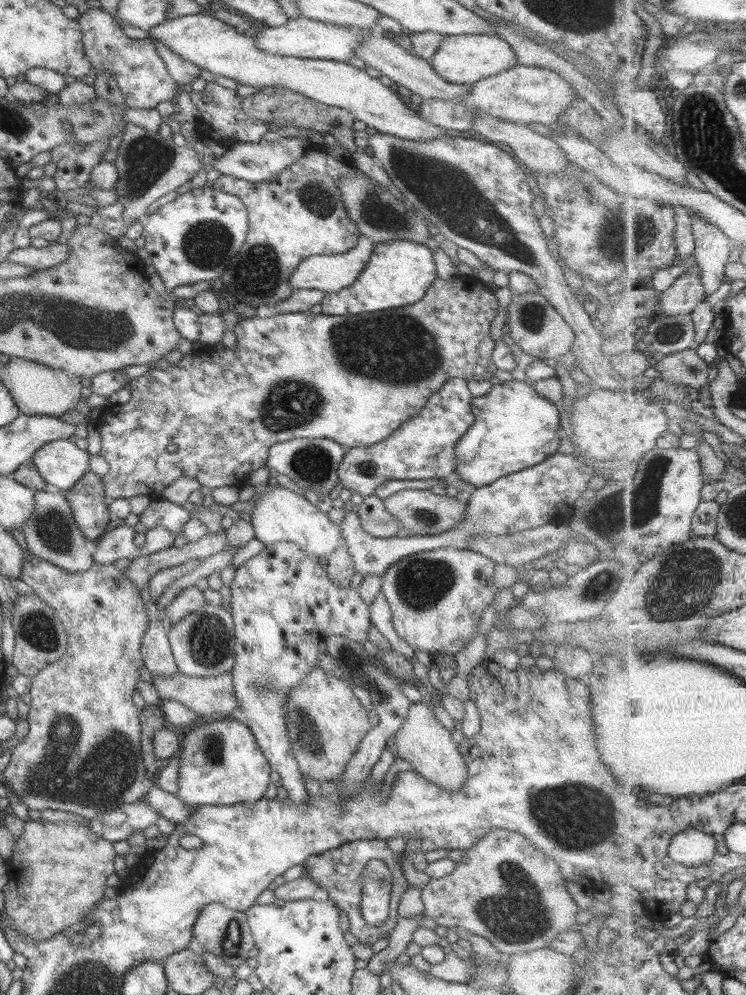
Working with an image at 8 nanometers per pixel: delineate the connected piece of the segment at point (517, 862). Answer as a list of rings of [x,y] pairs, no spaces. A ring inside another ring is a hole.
[[[493,830],[463,852],[449,874],[431,879],[420,890],[425,918],[448,930],[457,926],[482,936],[503,957],[545,948],[558,934],[576,928],[575,914],[579,908],[564,885],[558,866],[548,856],[533,849],[523,836],[505,830]]]

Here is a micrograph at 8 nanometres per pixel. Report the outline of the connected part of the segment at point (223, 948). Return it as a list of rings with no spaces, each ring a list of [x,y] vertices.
[[[217,903],[206,904],[197,914],[192,926],[192,937],[205,952],[219,957],[225,964],[236,967],[247,960],[247,952],[254,947],[246,915],[235,912]]]

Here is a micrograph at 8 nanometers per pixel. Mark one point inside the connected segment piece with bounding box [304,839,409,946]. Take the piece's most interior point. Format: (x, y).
(338, 871)

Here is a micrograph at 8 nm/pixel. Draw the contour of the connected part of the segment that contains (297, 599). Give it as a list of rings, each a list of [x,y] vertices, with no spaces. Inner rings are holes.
[[[277,542],[275,544],[264,545],[263,549],[259,551],[257,555],[253,555],[253,557],[250,557],[245,563],[242,563],[239,567],[235,568],[233,580],[231,581],[229,588],[231,592],[230,615],[232,623],[234,624],[235,645],[235,660],[231,670],[229,670],[229,674],[232,676],[233,696],[235,696],[235,702],[237,702],[237,713],[233,713],[231,719],[243,724],[249,732],[251,732],[251,736],[253,736],[253,740],[255,740],[255,746],[257,746],[257,749],[259,749],[262,756],[265,756],[270,771],[277,772],[279,775],[281,786],[283,787],[283,790],[287,792],[286,799],[291,804],[304,804],[306,798],[308,798],[307,792],[303,787],[304,780],[299,773],[295,759],[293,759],[291,743],[289,743],[289,738],[287,738],[287,731],[285,731],[285,698],[287,698],[287,694],[289,694],[289,690],[293,688],[293,685],[296,685],[298,680],[318,663],[319,653],[317,652],[317,644],[319,644],[319,640],[323,640],[324,638],[333,635],[347,637],[349,640],[353,640],[353,642],[360,644],[366,640],[366,632],[370,625],[368,605],[360,599],[360,596],[355,589],[349,587],[341,588],[340,586],[333,584],[326,575],[326,569],[318,563],[318,559],[315,558],[313,554],[307,554],[307,552],[299,550],[290,542]]]

